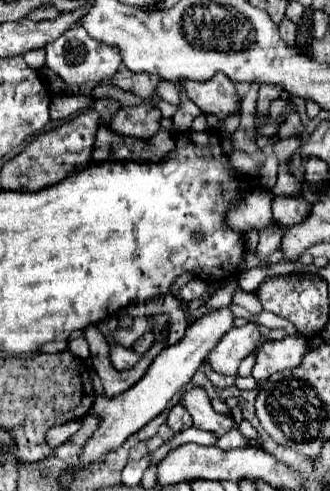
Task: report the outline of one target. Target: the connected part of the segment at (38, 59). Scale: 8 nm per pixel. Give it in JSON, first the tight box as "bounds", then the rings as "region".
{"bounds":[23,48,45,70],"region":[[[40,48],[26,52],[23,57],[30,68],[39,70],[45,65],[45,55],[44,48]]]}

